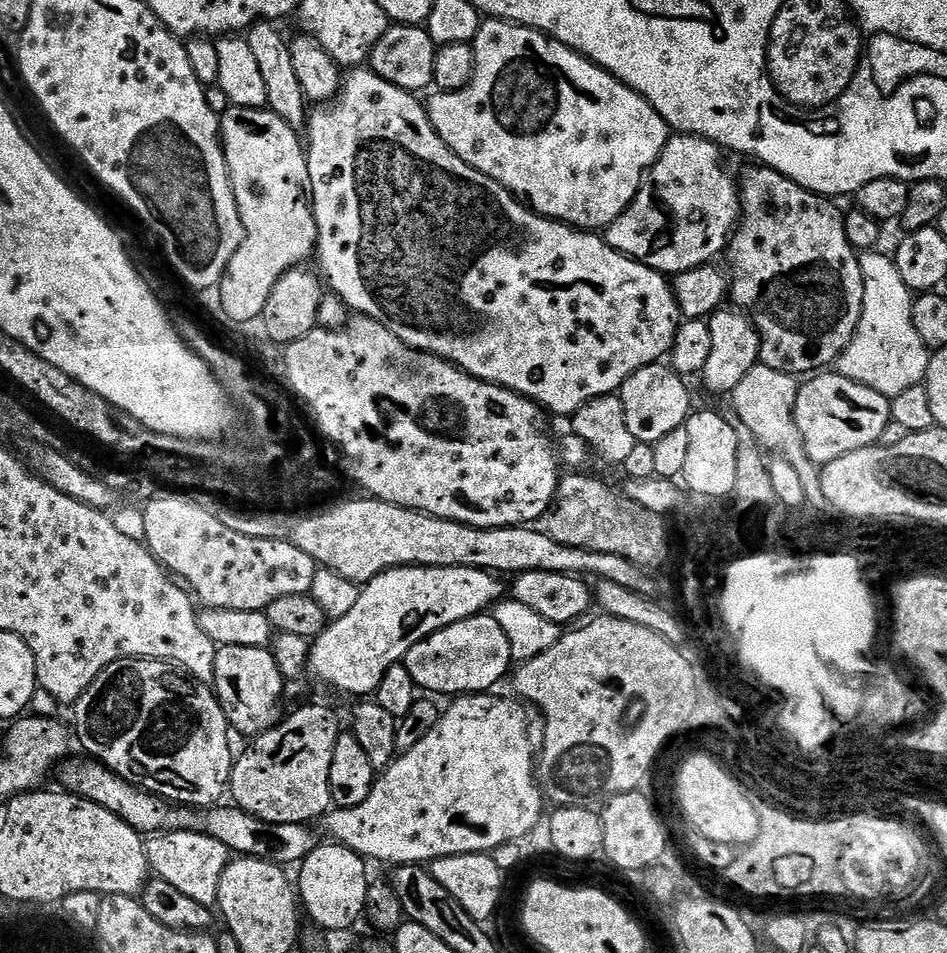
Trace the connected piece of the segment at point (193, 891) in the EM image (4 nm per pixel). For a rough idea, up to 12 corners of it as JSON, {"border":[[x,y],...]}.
{"border":[[202,830],[145,841],[149,869],[215,907],[232,853]]}

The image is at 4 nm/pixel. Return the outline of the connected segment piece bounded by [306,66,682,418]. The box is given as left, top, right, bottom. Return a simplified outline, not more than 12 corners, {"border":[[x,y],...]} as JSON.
{"border":[[368,66],[311,109],[319,271],[571,417],[665,273],[533,212]]}

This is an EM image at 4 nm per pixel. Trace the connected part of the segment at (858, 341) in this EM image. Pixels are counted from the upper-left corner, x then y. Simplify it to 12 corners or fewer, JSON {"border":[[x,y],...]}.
{"border":[[861,251],[862,314],[834,368],[891,398],[930,349],[895,259]]}

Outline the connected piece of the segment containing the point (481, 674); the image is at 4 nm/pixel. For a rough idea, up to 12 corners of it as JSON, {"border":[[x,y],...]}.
{"border":[[495,615],[430,634],[405,654],[417,689],[492,690],[514,661]]}

